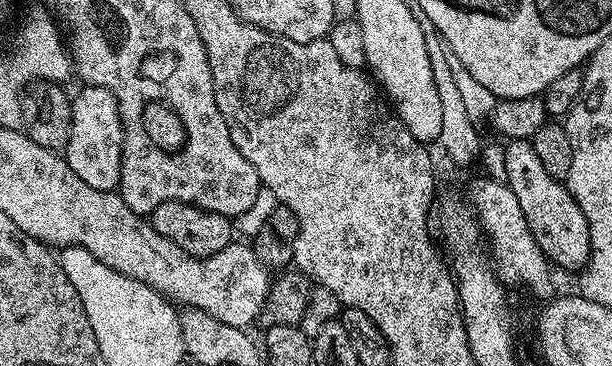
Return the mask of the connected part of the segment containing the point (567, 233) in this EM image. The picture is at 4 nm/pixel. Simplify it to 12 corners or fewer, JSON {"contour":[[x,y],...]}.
{"contour":[[525,138],[503,146],[505,183],[560,270],[586,267],[587,221]]}

